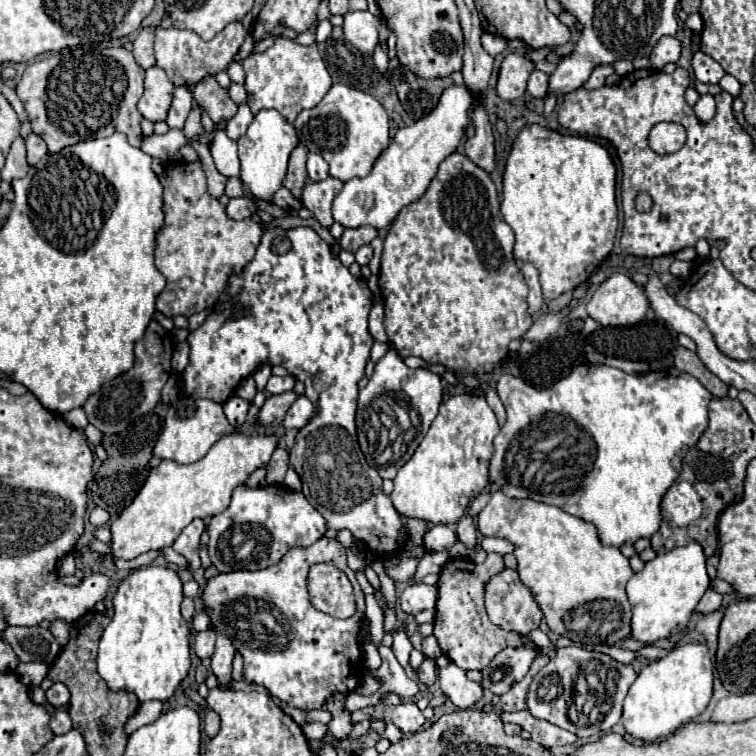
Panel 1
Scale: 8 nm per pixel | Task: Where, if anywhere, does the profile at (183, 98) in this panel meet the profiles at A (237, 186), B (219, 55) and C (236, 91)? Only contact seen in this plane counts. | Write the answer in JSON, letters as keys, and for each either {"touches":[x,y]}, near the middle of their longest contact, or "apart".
{"A":"apart","B":{"touches":[183,85]},"C":"apart"}

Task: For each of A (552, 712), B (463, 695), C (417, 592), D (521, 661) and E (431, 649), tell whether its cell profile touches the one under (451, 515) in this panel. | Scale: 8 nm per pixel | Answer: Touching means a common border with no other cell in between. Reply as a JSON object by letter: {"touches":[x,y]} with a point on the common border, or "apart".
{"A":"apart","B":"apart","C":"apart","D":"apart","E":"apart"}

